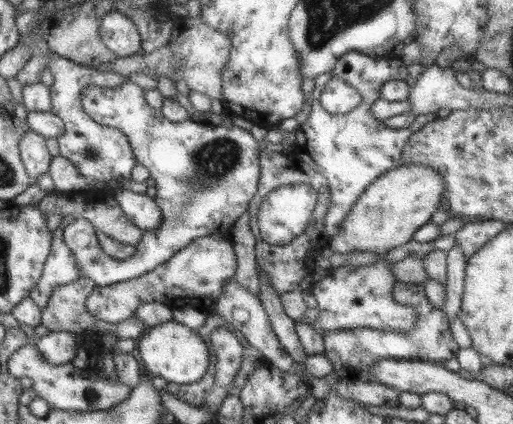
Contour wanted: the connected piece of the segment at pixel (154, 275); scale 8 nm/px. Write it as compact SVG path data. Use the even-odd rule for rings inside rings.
M219 232L192 240L177 251L166 263L155 267L140 277L112 283L102 287L95 285L87 301L87 311L108 324L120 324L133 319L142 303L157 301L173 308L190 305L210 312L222 295L224 285L237 270L237 255L233 242L224 239Z

